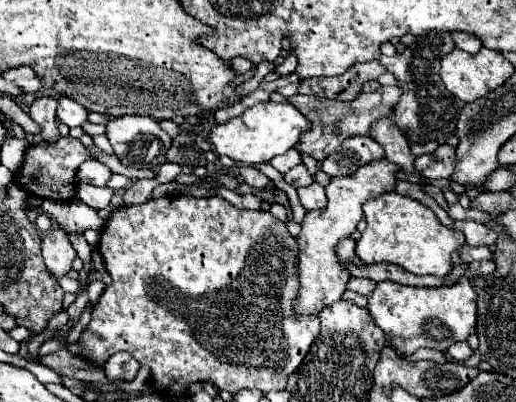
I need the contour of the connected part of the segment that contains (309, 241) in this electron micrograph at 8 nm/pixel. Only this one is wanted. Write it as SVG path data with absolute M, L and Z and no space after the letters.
M388 159L370 163L366 167L360 167L352 177L334 177L330 185L326 187L328 205L324 209L308 211L302 221L302 231L296 237L298 241L298 279L300 279L300 291L294 299L294 311L296 315L318 315L324 307L330 303L336 303L342 293L346 291L346 283L350 275L344 271L344 267L336 261L336 245L340 239L350 237L356 231L358 221L362 215L362 205L370 199L376 199L378 195L386 191L394 191L396 177L394 173L398 167L390 163Z

